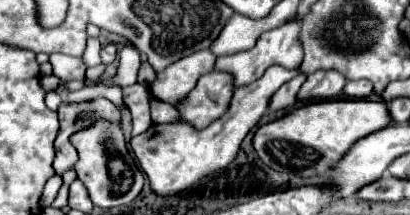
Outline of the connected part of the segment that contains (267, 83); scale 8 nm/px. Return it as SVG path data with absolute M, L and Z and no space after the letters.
M271 66L263 74L261 80L255 80L253 84L237 88L233 92L227 112L203 130L193 130L189 124L173 122L173 124L157 124L151 128L149 134L145 132L145 134L131 138L131 148L137 154L139 164L149 178L153 194L157 194L157 196L181 194L187 188L191 188L193 184L197 184L201 178L227 168L231 164L231 160L235 160L243 138L267 112L267 108L269 108L267 104L269 104L269 98L273 96L273 92L297 74L299 74L299 70L285 70L281 66Z

